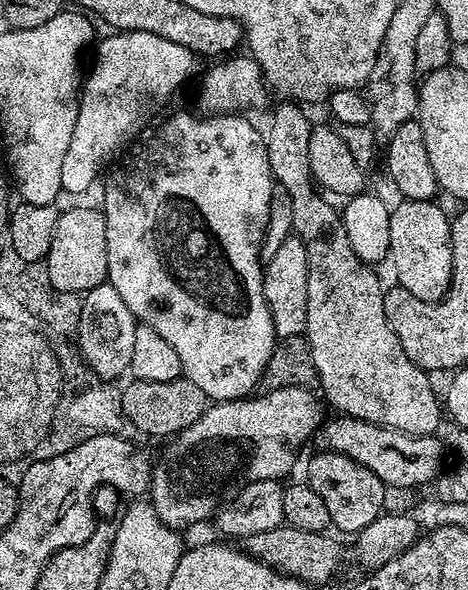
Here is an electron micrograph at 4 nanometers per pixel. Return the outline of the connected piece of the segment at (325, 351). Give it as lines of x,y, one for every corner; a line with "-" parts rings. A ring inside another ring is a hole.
281,100
273,110
273,119
269,122
269,131
264,131
267,148
267,164
271,164
273,181
287,188
292,201
292,233
303,240
303,248
307,248
307,324
304,337
309,343
311,358
315,360
315,372
320,389
325,389
323,398
337,409
338,415
347,418
358,418
371,424
386,426
404,434
438,433
443,418
443,406
439,401
438,391
433,390
428,373
416,366
407,356
403,344
399,344
399,336
391,328
387,320
387,312
383,312
383,296
386,287
381,286
377,274
370,263
359,260
355,256
355,248
351,248
351,240
347,240
347,228
343,224
341,214
328,202
330,199
315,185
311,172
311,155
307,153
311,145
311,132
314,123
304,114
302,107
293,100

